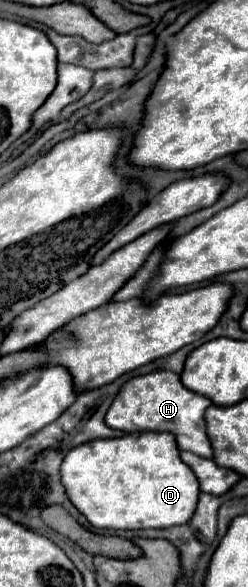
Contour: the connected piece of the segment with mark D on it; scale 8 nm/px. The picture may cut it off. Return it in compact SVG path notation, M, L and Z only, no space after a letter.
M132 433L74 447L62 463L62 483L74 507L98 529L168 529L194 517L200 485L180 459L170 433Z

